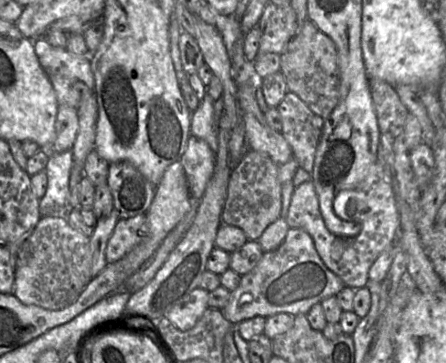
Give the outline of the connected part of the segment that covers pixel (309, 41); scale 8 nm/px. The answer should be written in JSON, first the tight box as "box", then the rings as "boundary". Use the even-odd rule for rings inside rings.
{"box":[280,19,340,119],"boundary":[[[307,19],[298,29],[280,55],[281,72],[284,75],[288,90],[296,94],[318,116],[326,119],[340,100],[340,76],[337,61],[337,49],[334,41]]]}

